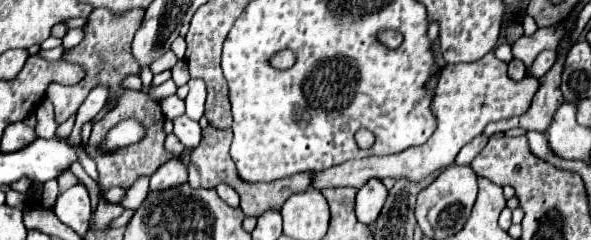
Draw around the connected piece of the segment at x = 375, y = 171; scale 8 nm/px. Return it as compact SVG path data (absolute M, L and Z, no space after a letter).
M489 52L485 58L471 64L447 64L441 70L441 78L439 78L433 106L431 106L437 116L437 128L423 146L415 146L415 148L409 148L407 152L391 154L391 156L369 156L361 160L349 160L347 164L339 164L335 168L313 174L311 188L315 190L337 188L337 186L361 188L371 178L381 180L387 176L409 178L417 182L425 178L427 174L431 174L433 170L441 170L453 164L457 152L465 144L469 144L475 136L479 136L489 122L521 116L527 112L529 95L533 100L533 94L537 88L539 88L539 80L535 77L524 77L523 80L513 82L507 76L507 64L497 60L493 52Z

